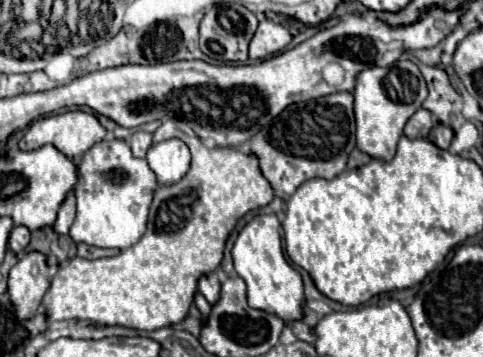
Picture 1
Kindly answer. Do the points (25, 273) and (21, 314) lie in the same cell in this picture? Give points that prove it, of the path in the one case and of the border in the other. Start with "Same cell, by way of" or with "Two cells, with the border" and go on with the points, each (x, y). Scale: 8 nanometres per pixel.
Same cell, by way of (31, 295)

